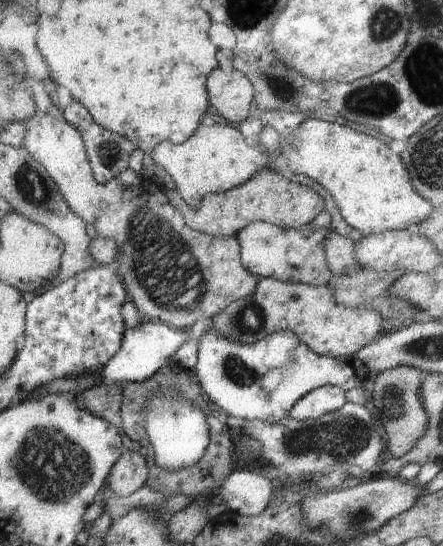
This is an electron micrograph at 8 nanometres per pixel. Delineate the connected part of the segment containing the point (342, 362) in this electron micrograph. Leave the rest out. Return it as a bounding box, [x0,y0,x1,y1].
[195,330,368,422]

